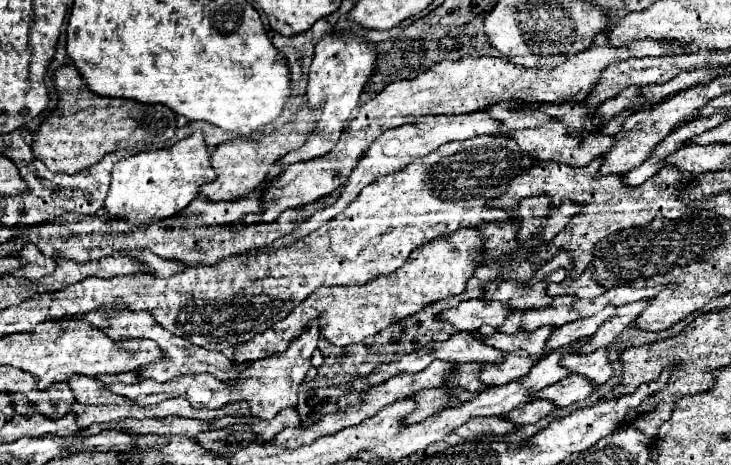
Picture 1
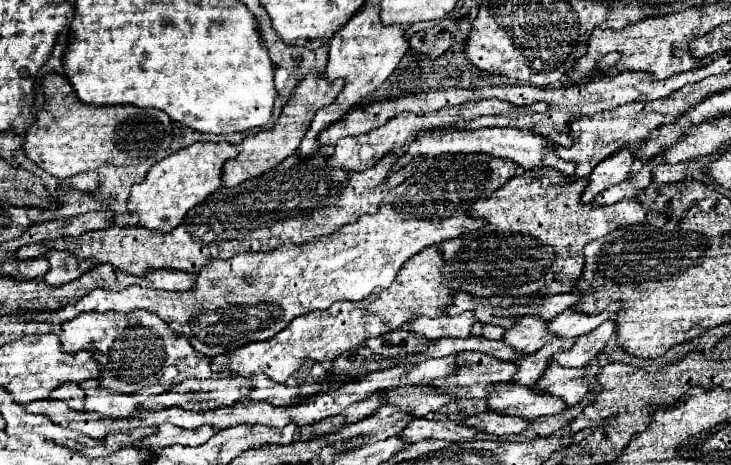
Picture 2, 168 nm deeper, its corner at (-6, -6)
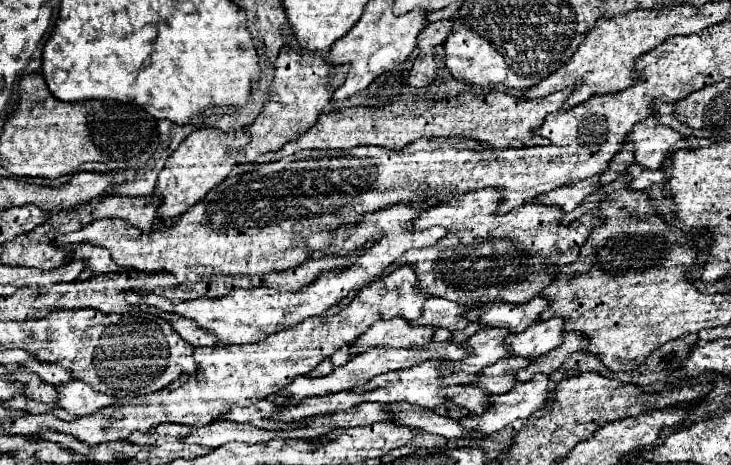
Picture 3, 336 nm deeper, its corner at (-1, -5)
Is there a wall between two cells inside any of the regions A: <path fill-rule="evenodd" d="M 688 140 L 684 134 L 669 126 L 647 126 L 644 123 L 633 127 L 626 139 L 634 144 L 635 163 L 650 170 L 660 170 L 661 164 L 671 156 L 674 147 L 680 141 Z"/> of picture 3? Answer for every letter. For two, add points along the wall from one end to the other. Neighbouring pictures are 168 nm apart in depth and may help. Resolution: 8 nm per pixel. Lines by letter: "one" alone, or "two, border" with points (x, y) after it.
A: one

